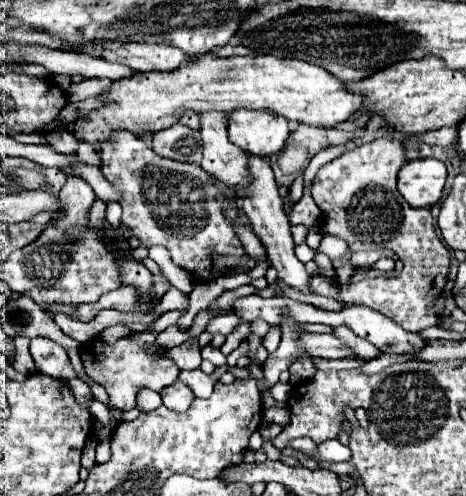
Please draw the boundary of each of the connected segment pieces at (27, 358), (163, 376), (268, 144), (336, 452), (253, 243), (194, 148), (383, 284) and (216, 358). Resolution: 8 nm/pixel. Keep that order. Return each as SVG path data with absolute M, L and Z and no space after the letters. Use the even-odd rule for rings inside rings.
M15 337L16 355L13 367L23 374L30 374L36 371L35 364L29 352L30 339L27 337Z
M126 337L118 339L116 343L104 343L100 339L88 341L80 351L84 373L108 391L112 409L128 411L136 407L136 393L140 389L148 387L154 391L162 391L178 379L180 369L176 367L176 363L170 357L164 357L160 351L148 351L148 347L148 343L132 341L130 337Z
M236 109L228 113L228 137L250 155L268 157L280 153L290 135L288 121L268 111Z
M332 439L332 441L328 441L328 443L322 443L322 445L318 445L316 459L315 459L315 457L310 457L310 456L306 455L303 451L295 450L295 457L307 456L307 457L311 458L314 462L316 462L318 466L320 465L320 463L322 461L346 461L346 455L350 455L350 449L348 449L348 447L346 447L346 445L342 445L342 443L340 443L340 441L336 441L336 439Z
M234 225L234 227L236 227L236 231L238 231L238 235L240 235L240 239L242 239L242 243L244 243L246 251L248 251L248 255L250 255L252 259L256 259L258 263L266 261L264 245L262 245L262 243L260 243L260 239L252 233L252 229L250 229L248 225Z
M176 123L168 129L154 133L150 149L156 155L168 157L172 161L182 161L182 163L200 163L202 161L200 133L182 123Z
M386 129L386 133L388 135L346 151L326 163L314 179L312 197L326 219L320 225L320 233L340 237L348 243L348 253L334 261L336 281L340 287L338 301L344 303L344 307L366 305L390 317L406 331L420 333L440 323L440 315L430 309L448 281L450 253L436 235L430 209L414 209L398 193L396 175L406 163L404 145L396 139L398 133L394 129ZM378 247L388 247L398 255L404 265L400 277L368 277L358 283L348 283L352 279L350 255Z
M208 344L201 350L202 359L209 360L216 367L222 367L227 364L226 356L224 356L218 348L212 347Z

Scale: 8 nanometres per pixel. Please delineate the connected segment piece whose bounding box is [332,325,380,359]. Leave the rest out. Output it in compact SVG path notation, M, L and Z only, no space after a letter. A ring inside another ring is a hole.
M340 325L340 327L334 327L334 331L332 331L352 353L356 353L358 357L362 357L362 359L374 359L374 357L378 357L380 355L380 351L376 349L376 347L372 347L368 341L364 341L364 339L358 339L354 333L352 333L352 329L348 329L348 327L344 327L344 325Z

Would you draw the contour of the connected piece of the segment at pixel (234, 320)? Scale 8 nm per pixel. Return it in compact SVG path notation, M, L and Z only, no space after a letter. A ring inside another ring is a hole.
M228 313L228 315L220 315L212 321L212 325L206 329L206 333L222 333L224 337L228 337L238 325L240 325L240 317L236 313Z

